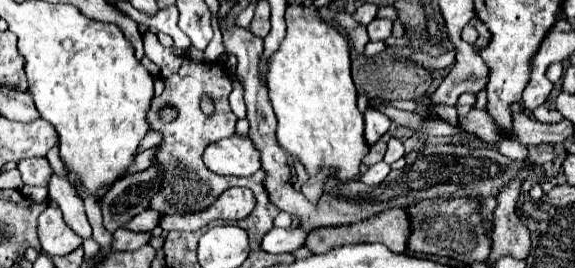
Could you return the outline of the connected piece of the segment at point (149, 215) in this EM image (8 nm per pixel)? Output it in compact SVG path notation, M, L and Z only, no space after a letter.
M145 209L143 213L139 213L139 217L133 217L125 227L131 231L153 231L159 221L161 221L163 213L155 211L155 209Z

